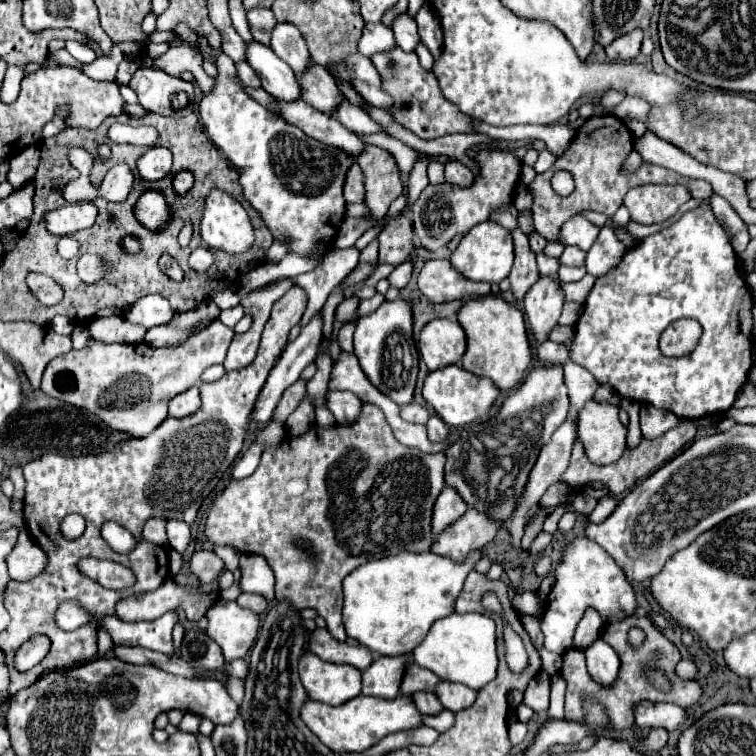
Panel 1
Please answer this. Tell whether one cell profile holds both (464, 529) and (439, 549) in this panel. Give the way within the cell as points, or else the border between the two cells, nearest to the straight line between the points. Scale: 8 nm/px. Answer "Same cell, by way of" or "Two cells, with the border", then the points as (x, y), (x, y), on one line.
Same cell, by way of (454, 542)

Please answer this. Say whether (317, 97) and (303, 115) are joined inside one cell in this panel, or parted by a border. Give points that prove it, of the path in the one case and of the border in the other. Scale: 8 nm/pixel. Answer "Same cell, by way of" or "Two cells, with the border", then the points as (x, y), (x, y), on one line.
Two cells, with the border (302, 99), (305, 102), (307, 102), (308, 105), (311, 105), (312, 109), (319, 110), (320, 113), (325, 113), (329, 116), (332, 115)

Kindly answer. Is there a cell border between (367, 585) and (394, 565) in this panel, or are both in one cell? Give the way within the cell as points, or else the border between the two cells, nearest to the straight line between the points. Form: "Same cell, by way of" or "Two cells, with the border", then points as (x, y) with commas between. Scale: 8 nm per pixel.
Same cell, by way of (378, 576)

